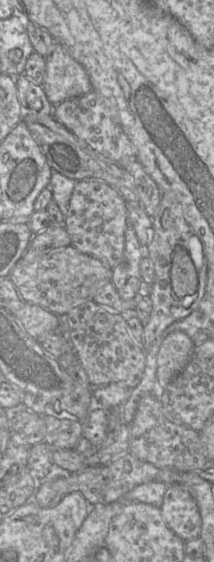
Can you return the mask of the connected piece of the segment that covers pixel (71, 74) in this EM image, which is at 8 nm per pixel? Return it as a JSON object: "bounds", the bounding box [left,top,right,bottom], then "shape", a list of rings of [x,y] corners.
{"bounds":[42,44,93,105],"shape":[[[56,44],[54,51],[47,58],[42,86],[52,105],[58,105],[93,90],[87,71],[60,44]]]}

